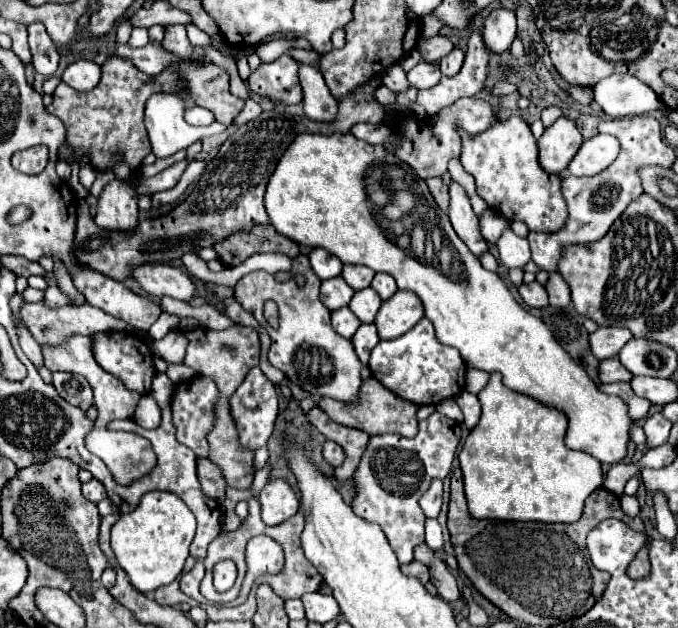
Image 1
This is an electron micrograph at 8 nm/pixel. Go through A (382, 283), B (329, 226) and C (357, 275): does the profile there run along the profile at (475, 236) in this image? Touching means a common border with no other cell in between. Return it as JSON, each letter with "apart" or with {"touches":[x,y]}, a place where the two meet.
{"A":"apart","B":{"touches":[464,244]},"C":"apart"}

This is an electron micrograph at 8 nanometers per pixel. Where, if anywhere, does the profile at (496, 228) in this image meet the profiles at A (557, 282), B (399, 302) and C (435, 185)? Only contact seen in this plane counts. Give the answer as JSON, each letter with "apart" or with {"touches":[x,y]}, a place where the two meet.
{"A":"apart","B":"apart","C":"apart"}

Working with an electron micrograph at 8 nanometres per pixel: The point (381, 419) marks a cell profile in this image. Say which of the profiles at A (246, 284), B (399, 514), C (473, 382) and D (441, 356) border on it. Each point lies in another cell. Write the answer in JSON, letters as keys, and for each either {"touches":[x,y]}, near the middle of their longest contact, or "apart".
{"A":{"touches":[343,402]},"B":{"touches":[398,434]},"C":"apart","D":{"touches":[394,392]}}

